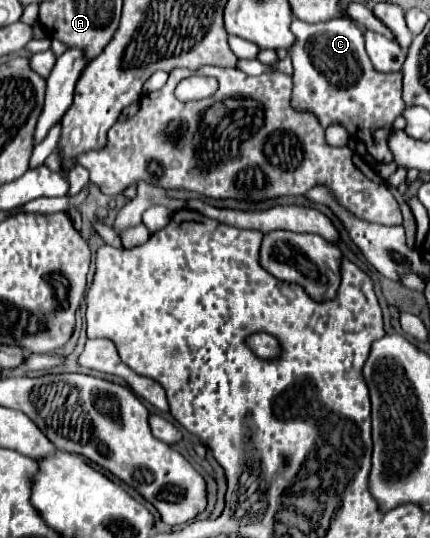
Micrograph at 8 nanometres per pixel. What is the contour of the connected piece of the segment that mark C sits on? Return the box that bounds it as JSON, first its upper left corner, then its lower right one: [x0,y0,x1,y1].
[290,17,404,163]

